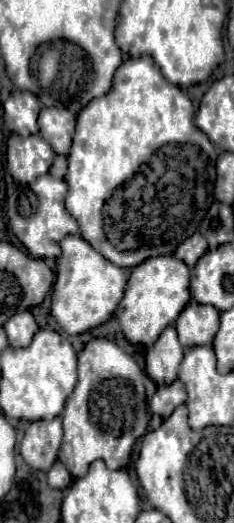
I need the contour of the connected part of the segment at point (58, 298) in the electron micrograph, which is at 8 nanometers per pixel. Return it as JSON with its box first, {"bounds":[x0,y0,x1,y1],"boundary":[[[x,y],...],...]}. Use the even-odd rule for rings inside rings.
{"bounds":[52,235,128,335],"boundary":[[[68,235],[60,241],[62,255],[58,257],[58,275],[52,291],[52,317],[68,333],[78,335],[92,327],[102,325],[114,313],[124,295],[128,271],[112,265],[98,251],[88,245],[80,235]]]}

